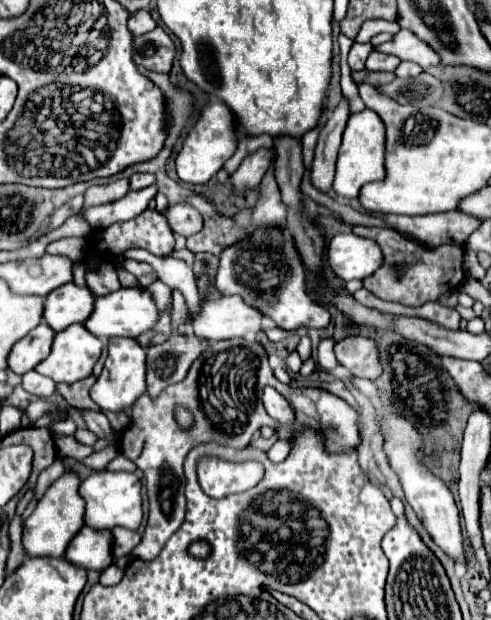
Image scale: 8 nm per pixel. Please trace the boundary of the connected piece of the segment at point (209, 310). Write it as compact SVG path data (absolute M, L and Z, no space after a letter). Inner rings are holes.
M218 297L216 301L202 303L200 315L194 319L194 335L210 341L220 341L220 339L232 339L232 337L242 337L246 331L260 333L262 331L262 319L264 313L252 305L248 305L242 297Z

